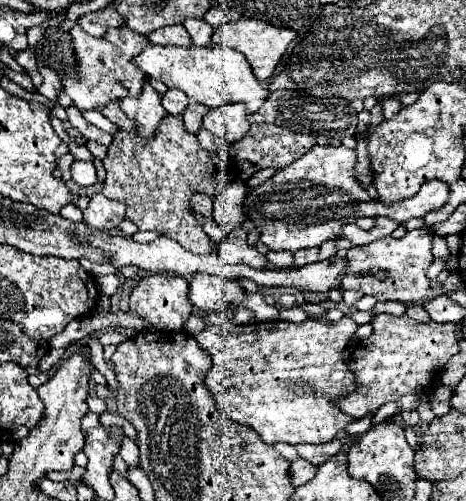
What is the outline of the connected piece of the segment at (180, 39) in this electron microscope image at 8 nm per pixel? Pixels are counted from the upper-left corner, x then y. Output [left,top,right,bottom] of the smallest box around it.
[148,24,192,48]

